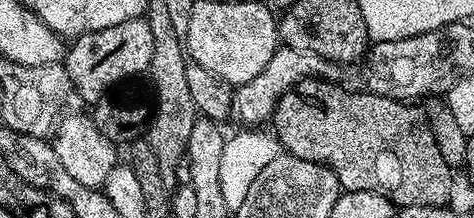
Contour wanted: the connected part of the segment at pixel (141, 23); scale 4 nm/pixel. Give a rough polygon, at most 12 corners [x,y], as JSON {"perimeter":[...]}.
{"perimeter":[[148,19],[76,37],[63,56],[92,106],[120,80],[148,73]]}

